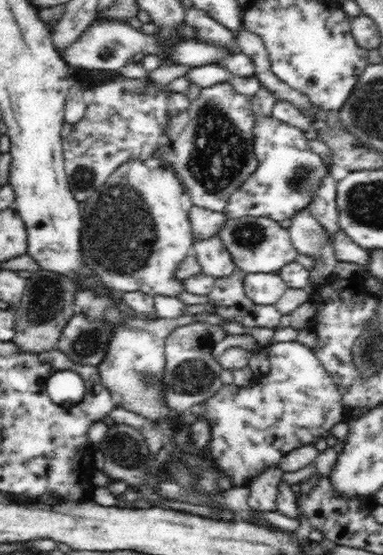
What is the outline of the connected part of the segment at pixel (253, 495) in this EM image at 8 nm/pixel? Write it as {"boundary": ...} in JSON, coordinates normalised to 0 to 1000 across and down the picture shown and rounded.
{"boundary":[[[721,838],[655,865],[655,872],[645,876],[653,883],[645,905],[658,917],[676,923],[723,919],[726,874],[742,854],[744,850]]]}

